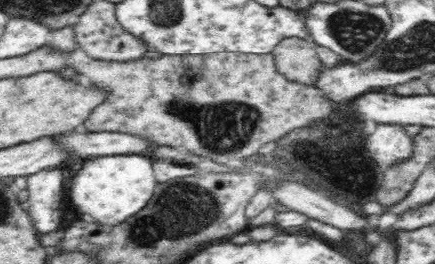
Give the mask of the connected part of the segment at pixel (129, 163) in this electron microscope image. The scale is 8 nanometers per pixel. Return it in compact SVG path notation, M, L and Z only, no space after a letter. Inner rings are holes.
M111 154L85 161L69 185L70 201L76 213L91 215L99 225L119 227L149 203L157 185L152 159L142 154Z

